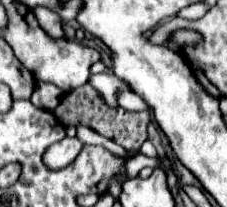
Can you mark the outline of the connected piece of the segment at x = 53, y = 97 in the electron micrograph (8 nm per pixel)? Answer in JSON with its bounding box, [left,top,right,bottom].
[30,83,64,111]

